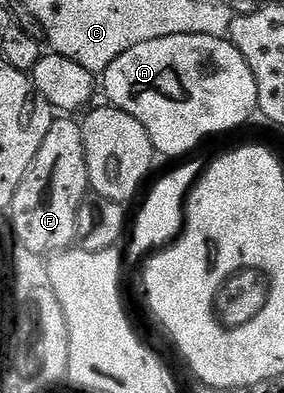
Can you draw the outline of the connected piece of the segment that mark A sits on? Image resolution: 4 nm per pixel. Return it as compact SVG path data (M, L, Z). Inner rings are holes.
M196 33L195 35L163 35L163 39L147 39L147 43L139 43L139 47L131 47L131 51L123 51L123 55L119 55L119 59L115 59L115 63L111 63L111 67L105 69L103 80L105 80L105 93L109 96L108 104L112 108L127 111L127 115L131 115L131 119L139 119L139 123L143 123L143 131L147 131L154 150L160 156L162 153L165 157L182 156L181 158L184 158L189 155L184 155L184 153L191 152L204 137L213 137L216 133L227 132L228 129L237 129L252 113L258 112L255 75L251 71L251 67L247 67L247 59L243 59L243 55L233 46L232 41L225 37L212 37Z

